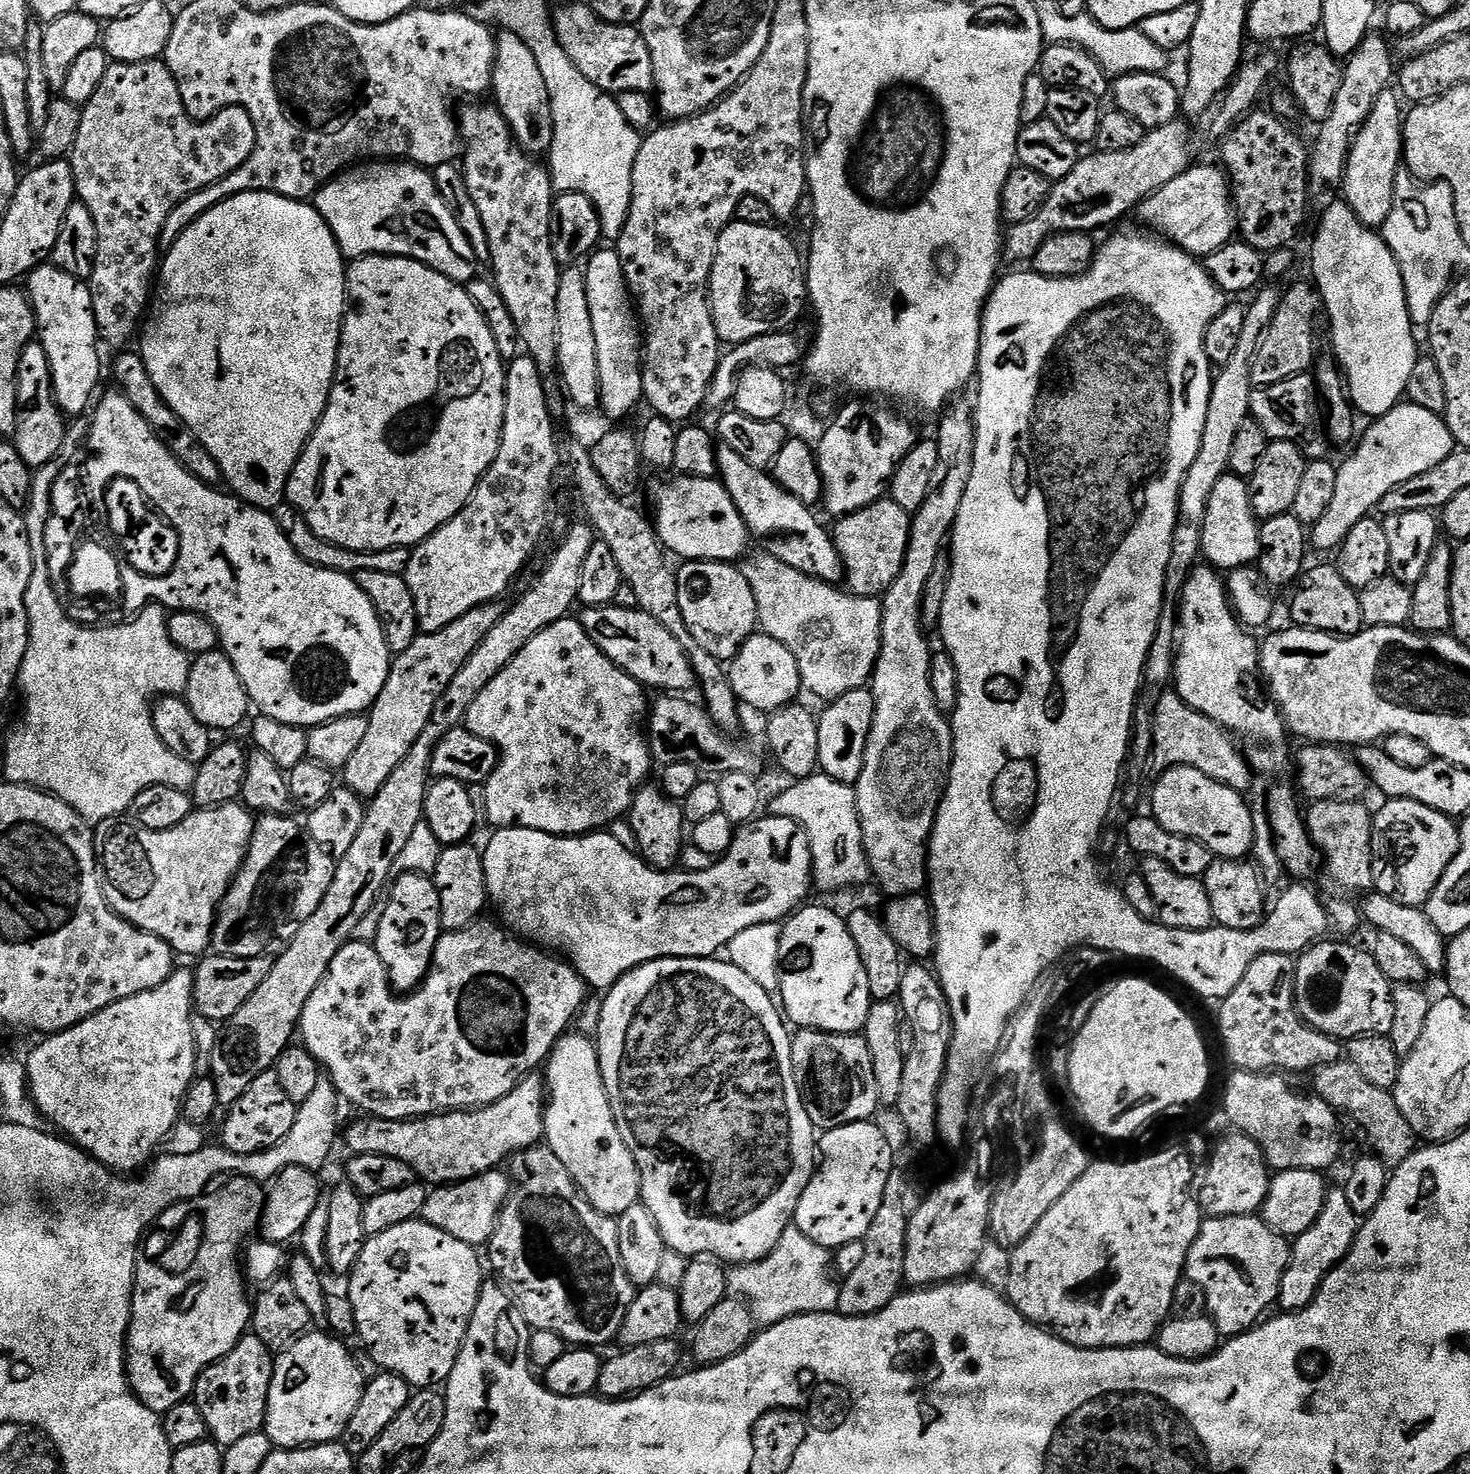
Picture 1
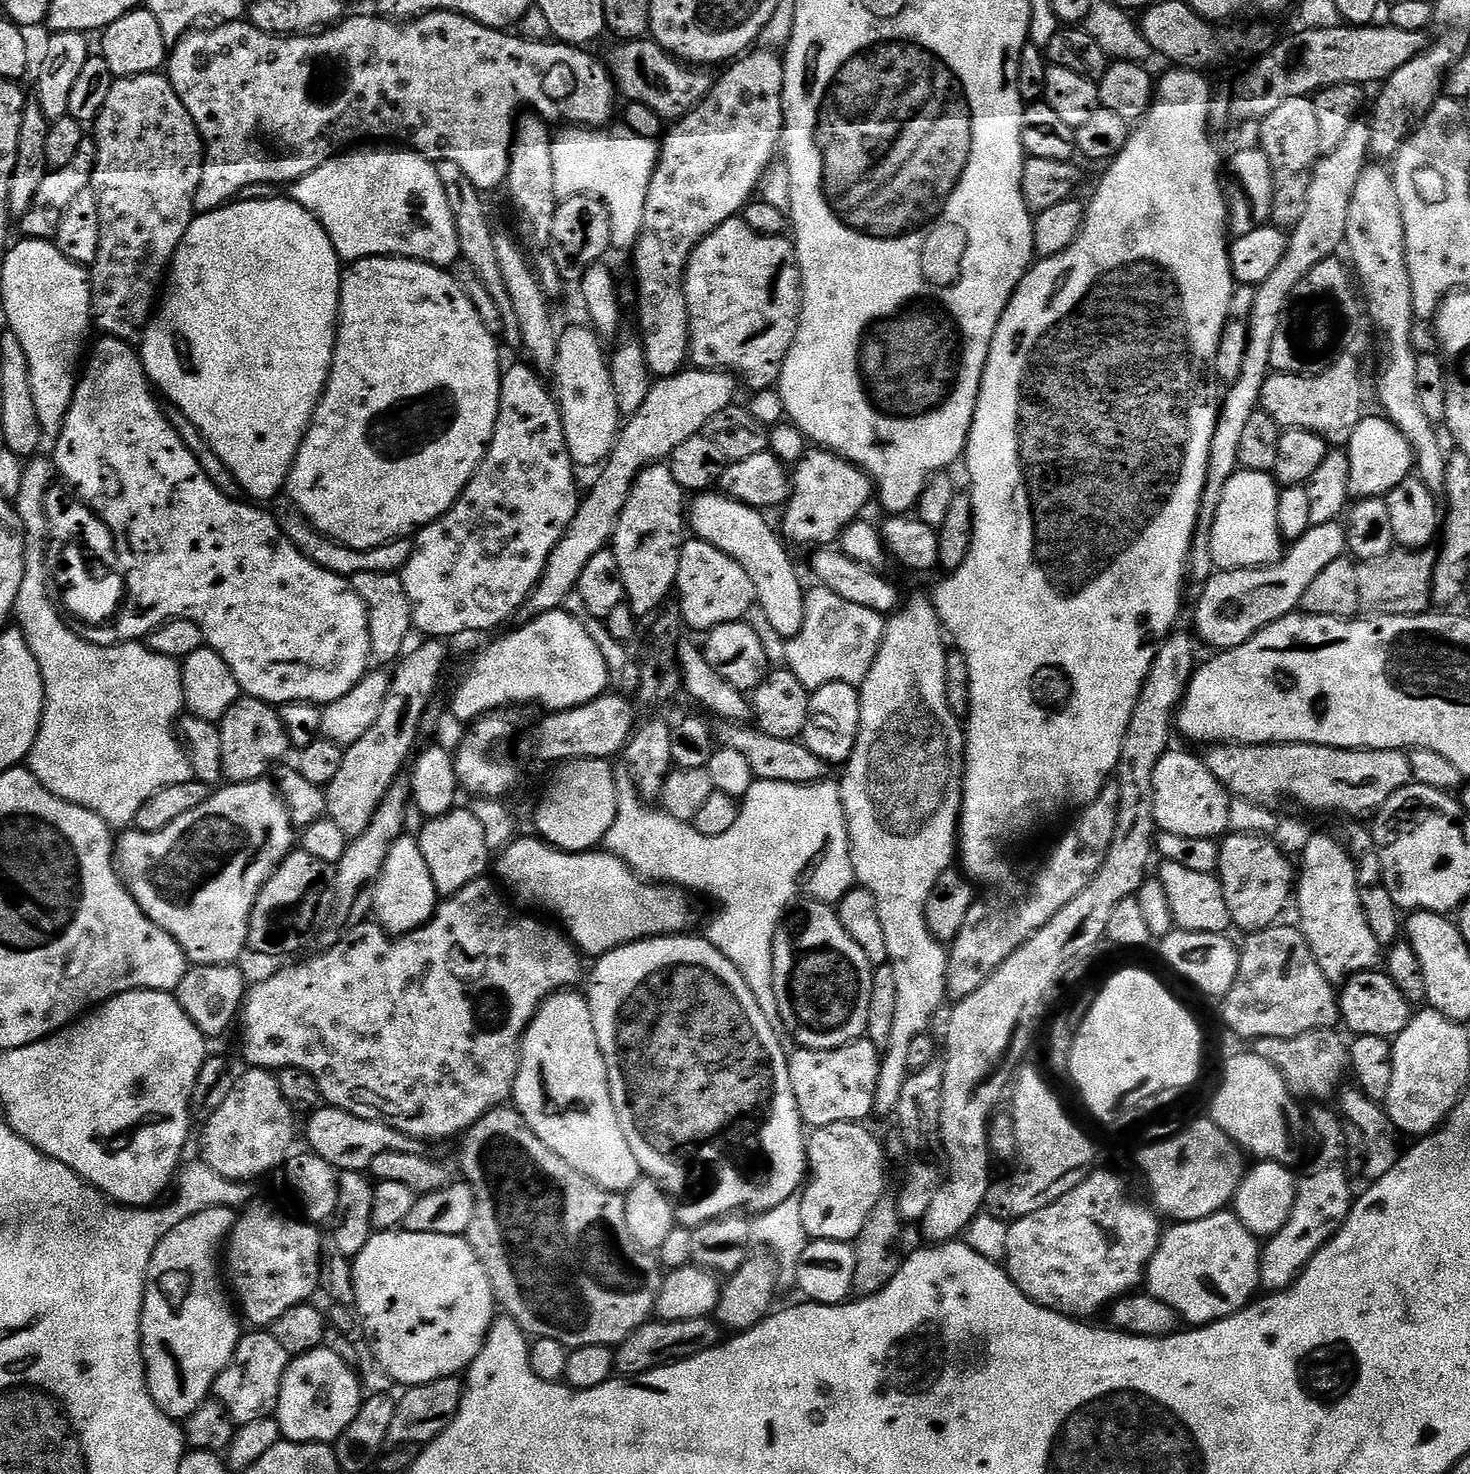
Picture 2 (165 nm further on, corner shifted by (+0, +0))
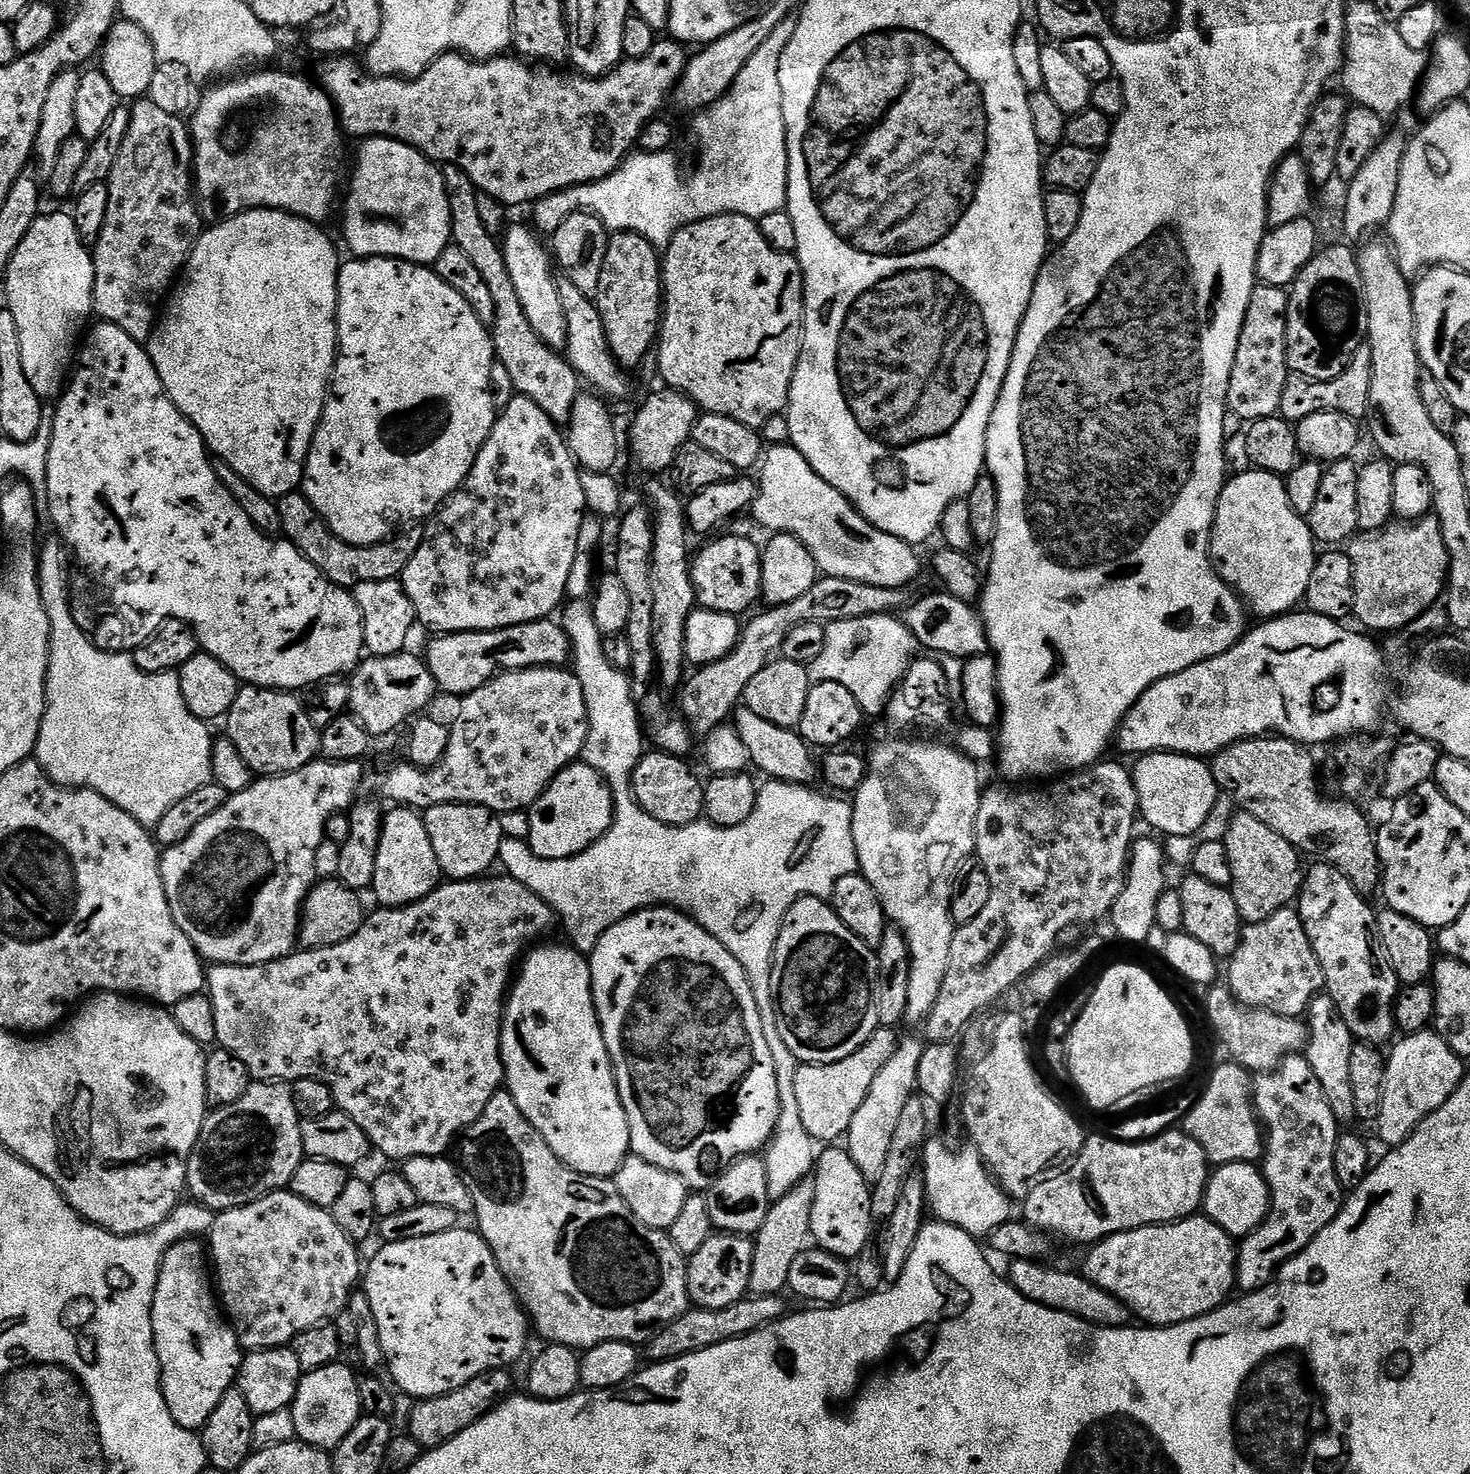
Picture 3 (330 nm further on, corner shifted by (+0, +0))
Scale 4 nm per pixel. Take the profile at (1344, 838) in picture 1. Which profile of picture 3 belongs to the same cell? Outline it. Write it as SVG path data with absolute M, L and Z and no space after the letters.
M1316 862L1313 865L1304 873L1298 911L1306 938L1310 938L1310 946L1314 946L1314 954L1322 966L1326 995L1334 1002L1342 1022L1359 1043L1387 1045L1398 1032L1396 997L1402 983L1388 961L1377 913L1372 913L1369 901L1350 884L1350 878L1336 869L1335 864Z

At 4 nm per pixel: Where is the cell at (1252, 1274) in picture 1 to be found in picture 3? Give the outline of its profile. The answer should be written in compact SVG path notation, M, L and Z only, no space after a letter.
M1197 1214L1184 1220L1175 1220L1172 1224L1152 1224L1149 1228L1119 1232L1091 1245L1087 1249L1088 1261L1082 1267L1082 1272L1090 1282L1094 1282L1094 1286L1117 1296L1133 1317L1141 1316L1145 1325L1168 1328L1171 1324L1202 1318L1215 1308L1229 1303L1232 1288L1234 1292L1237 1287L1237 1251L1237 1241L1228 1236L1222 1226L1203 1214Z

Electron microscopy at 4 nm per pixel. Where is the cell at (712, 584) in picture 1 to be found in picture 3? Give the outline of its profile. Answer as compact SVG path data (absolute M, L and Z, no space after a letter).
M724 536L713 544L708 544L700 553L695 553L692 560L692 585L696 591L696 602L700 608L708 608L712 612L731 612L741 614L751 606L755 600L761 599L760 587L762 586L762 566L760 554L762 548L758 543L747 540L744 536Z

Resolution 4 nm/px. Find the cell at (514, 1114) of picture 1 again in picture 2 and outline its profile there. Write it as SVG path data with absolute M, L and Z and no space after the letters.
M321 1106L307 1117L308 1144L315 1155L321 1156L330 1166L341 1173L359 1172L371 1169L374 1158L383 1152L414 1152L417 1141L395 1128L373 1120L363 1120L341 1108Z

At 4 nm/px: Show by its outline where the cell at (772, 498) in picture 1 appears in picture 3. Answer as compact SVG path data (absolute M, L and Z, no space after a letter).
M937 590L933 596L924 596L911 604L912 601L903 609L902 619L921 649L929 648L932 651L929 653L941 652L944 658L961 662L989 651L984 618L969 601L959 600L948 592Z

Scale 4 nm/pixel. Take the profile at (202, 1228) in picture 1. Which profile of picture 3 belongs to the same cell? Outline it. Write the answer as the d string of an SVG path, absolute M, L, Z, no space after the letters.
M189 1238L170 1246L162 1258L152 1303L154 1346L160 1363L160 1389L174 1422L193 1430L203 1429L210 1414L214 1414L214 1409L218 1407L218 1402L222 1402L222 1394L234 1387L242 1359L236 1331L222 1315L214 1291L205 1245L200 1243L199 1239Z

